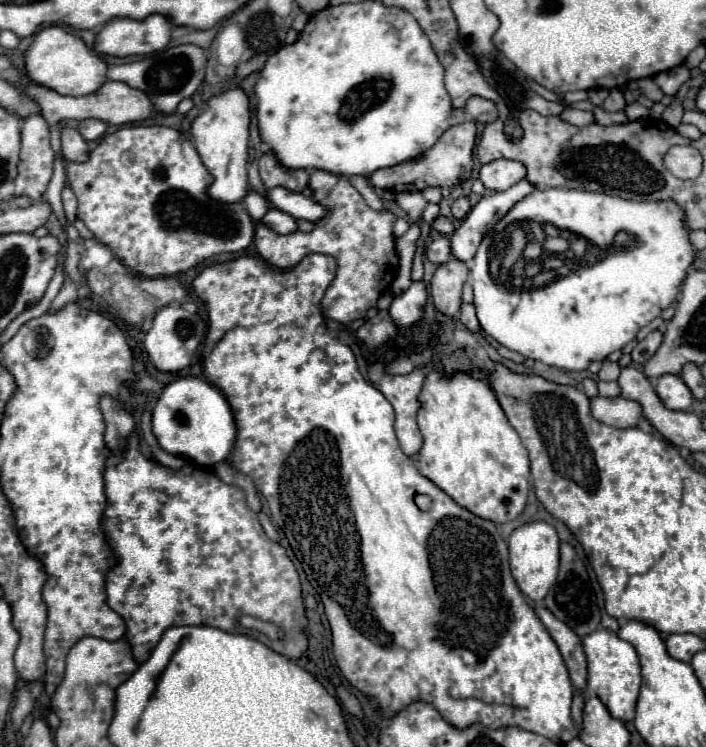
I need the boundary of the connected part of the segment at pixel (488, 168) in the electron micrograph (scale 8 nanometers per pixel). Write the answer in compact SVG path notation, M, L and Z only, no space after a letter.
M496 159L492 163L482 165L480 169L480 181L490 191L506 191L524 177L526 177L526 167L520 161L510 161L510 159Z

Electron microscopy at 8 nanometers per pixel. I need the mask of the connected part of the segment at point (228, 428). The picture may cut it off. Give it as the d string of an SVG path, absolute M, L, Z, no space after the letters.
M180 377L166 385L158 397L152 413L152 431L164 451L186 455L198 465L212 467L230 455L237 430L230 405L218 387L200 377Z

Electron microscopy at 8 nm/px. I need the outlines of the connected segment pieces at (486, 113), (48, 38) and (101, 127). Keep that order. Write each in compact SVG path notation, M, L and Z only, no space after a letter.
M470 97L466 107L464 107L464 113L474 119L474 121L482 121L482 123L492 123L494 119L498 119L498 109L492 101L488 99L482 99L482 97Z
M62 25L44 27L36 37L34 43L26 51L26 73L34 83L46 85L62 95L90 95L106 83L106 61L74 33L66 31Z
M84 119L84 121L80 121L78 131L80 131L80 135L82 135L86 141L96 141L96 139L100 139L100 137L104 135L106 127L108 127L108 125L106 125L104 121L98 121L98 119Z

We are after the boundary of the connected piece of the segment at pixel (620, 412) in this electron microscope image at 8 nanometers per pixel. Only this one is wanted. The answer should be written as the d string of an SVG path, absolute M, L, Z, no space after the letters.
M596 397L592 399L592 415L610 427L628 429L628 427L636 427L638 421L642 419L642 407L622 397L614 397L614 399Z

